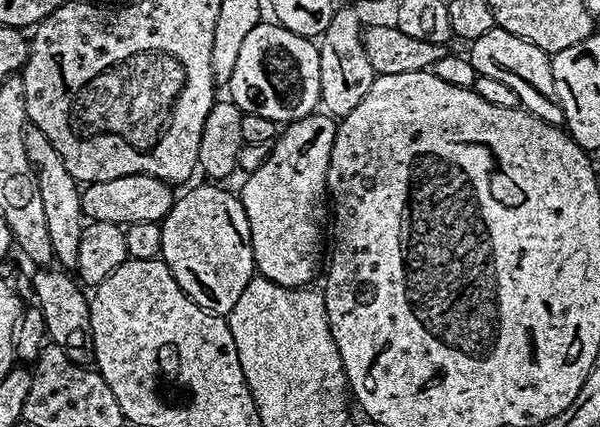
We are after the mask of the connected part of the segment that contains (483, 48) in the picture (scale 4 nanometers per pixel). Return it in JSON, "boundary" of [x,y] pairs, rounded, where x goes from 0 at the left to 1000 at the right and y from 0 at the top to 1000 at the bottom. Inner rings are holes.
{"boundary":[[[828,63],[800,82],[800,91],[782,98],[780,115],[780,131],[795,178],[827,185],[832,194],[853,204],[853,213],[860,213],[863,225],[865,248],[902,283],[927,295],[938,290],[940,260],[933,251],[933,232],[927,232],[927,194],[920,194],[918,126],[893,110],[893,101],[880,101],[880,91],[867,91],[867,82],[853,82],[853,73]]]}

